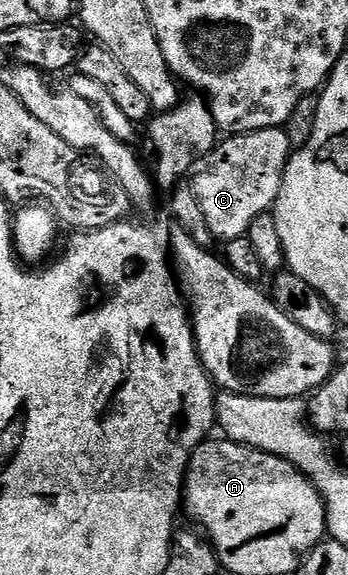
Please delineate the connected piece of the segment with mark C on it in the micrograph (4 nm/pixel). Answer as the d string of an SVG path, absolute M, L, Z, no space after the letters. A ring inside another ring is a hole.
M283 128L237 134L222 140L223 143L220 141L198 159L189 184L197 196L197 204L201 204L212 239L219 241L220 238L220 243L226 244L234 238L244 237L249 224L274 207L281 192L287 160L293 153L293 143L287 139Z

